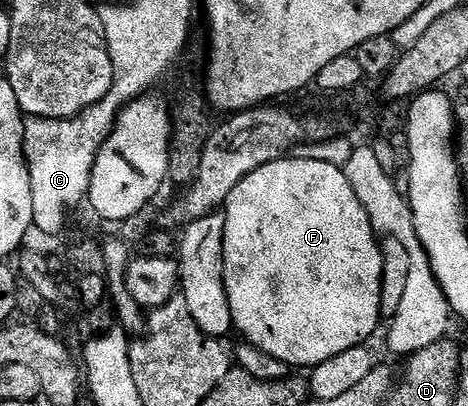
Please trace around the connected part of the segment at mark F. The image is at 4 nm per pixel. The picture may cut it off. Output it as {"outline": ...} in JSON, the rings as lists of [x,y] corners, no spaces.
{"outline":[[[283,157],[248,173],[240,185],[232,189],[224,204],[224,285],[228,293],[228,305],[232,309],[233,330],[242,334],[241,338],[256,349],[264,349],[272,357],[276,357],[287,368],[306,367],[313,369],[328,357],[336,357],[336,353],[344,353],[344,349],[361,347],[366,338],[378,327],[378,319],[382,314],[382,245],[379,236],[370,224],[364,205],[360,205],[360,197],[356,197],[352,185],[348,185],[345,170],[328,161],[298,160]]]}

